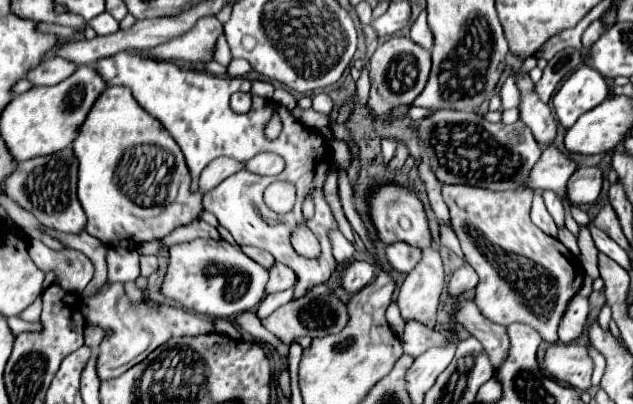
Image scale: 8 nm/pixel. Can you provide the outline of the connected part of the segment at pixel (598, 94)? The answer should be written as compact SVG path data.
M579 66L555 94L557 118L565 128L571 128L581 114L599 106L607 96L607 78L589 66Z

